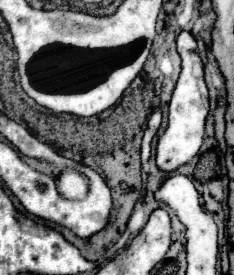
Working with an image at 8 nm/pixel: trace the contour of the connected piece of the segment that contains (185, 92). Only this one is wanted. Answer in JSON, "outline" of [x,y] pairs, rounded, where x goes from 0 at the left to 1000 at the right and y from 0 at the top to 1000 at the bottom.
{"outline":[[[769,116],[761,124],[761,196],[778,211],[778,262],[752,298],[752,320],[735,335],[726,364],[726,415],[718,415],[718,465],[675,509],[667,538],[667,596],[675,611],[709,625],[744,625],[761,604],[812,589],[846,553],[872,516],[872,458],[880,458],[880,422],[897,407],[897,371],[889,371],[889,320],[872,298],[872,233],[846,204],[846,167],[838,167],[838,131],[821,116]]]}

